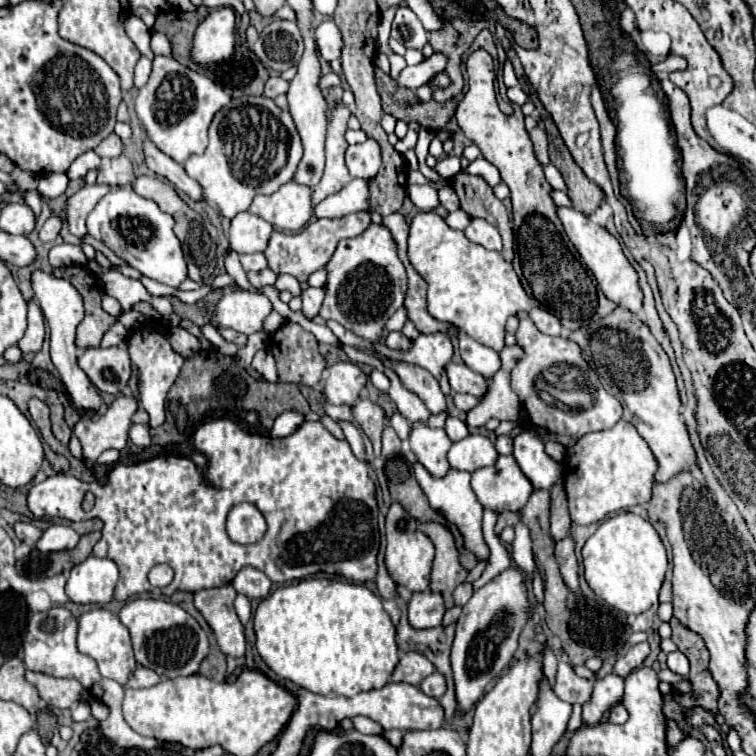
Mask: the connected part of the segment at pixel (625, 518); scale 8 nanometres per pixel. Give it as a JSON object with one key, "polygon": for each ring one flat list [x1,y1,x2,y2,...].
{"polygon":[[620,512,598,526,582,548,582,564,592,592,626,614,642,614,658,604,658,592,668,570,666,548,658,532,650,522,630,512]]}

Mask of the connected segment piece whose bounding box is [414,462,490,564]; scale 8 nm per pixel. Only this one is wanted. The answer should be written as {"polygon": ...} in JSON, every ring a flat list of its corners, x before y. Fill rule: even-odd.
{"polygon":[[418,462,414,466,414,474,416,474,416,480,420,484,420,488,424,490,428,502,430,502,430,508,434,508,436,512,444,514,444,518,448,520,450,526,454,526,460,536,462,536,462,542,464,542,464,548,468,552,472,552,476,556,478,562,490,562,490,550,484,542,484,536,482,536,482,506,480,502,476,500,472,488,470,488,470,472,460,472,460,470,450,470,448,476,444,478,434,478,432,474,426,472,426,468]]}

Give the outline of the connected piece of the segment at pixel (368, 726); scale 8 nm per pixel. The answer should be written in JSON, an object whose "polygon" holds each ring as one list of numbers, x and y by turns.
{"polygon":[[356,716,356,718,352,718,352,722,354,722,354,728,358,730,358,732,362,732,362,734,384,734,384,728,378,724,378,722,374,722,374,720,370,720,370,718,364,718,364,716]]}

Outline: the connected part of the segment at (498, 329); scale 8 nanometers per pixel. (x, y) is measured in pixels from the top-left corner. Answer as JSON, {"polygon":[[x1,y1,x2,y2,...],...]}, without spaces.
{"polygon":[[418,212,412,222,410,222,410,234,408,234,408,260,414,266,414,270,426,280,428,292,426,292,426,302,428,302,428,312,432,318,450,322,464,330,470,338,476,342,494,348,500,352,504,348,504,326,508,316,526,312,526,308,532,306,532,300,524,292,520,278,516,276,514,268,510,262,502,258,500,252,496,250,486,250,474,242,470,242,464,232,460,230,450,230,446,222,436,214,436,212]]}

